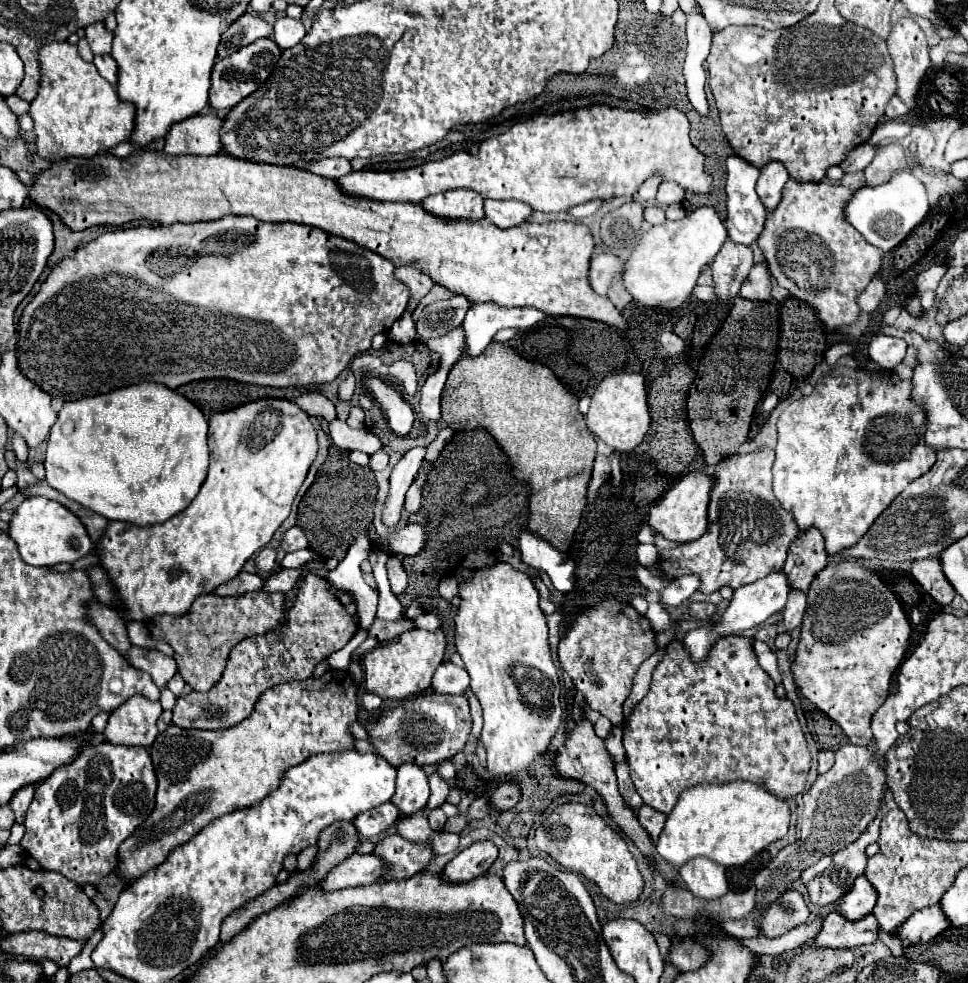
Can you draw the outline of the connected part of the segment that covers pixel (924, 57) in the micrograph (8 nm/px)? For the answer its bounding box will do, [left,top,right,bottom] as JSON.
[887,17,931,111]

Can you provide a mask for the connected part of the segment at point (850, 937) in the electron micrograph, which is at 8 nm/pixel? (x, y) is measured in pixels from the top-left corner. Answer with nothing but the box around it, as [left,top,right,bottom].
[813,911,879,949]

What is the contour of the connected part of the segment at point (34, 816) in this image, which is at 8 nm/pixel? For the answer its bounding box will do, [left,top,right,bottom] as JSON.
[19,741,157,889]

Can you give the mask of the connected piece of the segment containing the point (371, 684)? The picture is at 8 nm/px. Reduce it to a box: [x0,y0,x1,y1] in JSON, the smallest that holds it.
[363,629,445,699]

